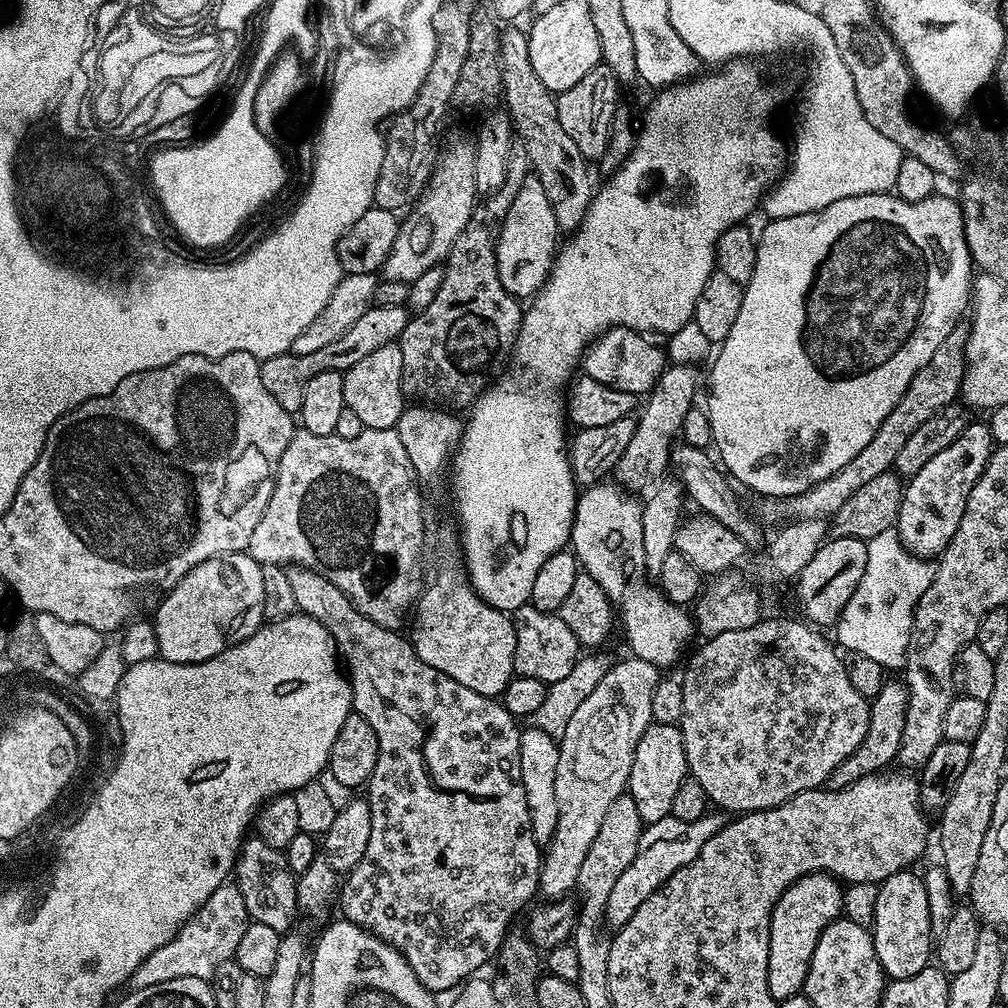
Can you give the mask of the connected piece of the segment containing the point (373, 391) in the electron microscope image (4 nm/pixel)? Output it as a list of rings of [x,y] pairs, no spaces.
[[[399,343],[378,346],[354,362],[343,373],[344,406],[354,410],[358,418],[362,418],[365,428],[395,428],[399,416],[406,407],[406,397],[402,390],[402,350]]]

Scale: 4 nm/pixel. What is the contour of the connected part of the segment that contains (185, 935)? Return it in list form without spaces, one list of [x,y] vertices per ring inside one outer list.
[[[225,882],[206,898],[206,902],[178,930],[178,934],[166,946],[158,946],[142,966],[133,974],[130,984],[133,989],[158,986],[158,982],[170,982],[170,978],[202,978],[211,981],[214,970],[222,962],[233,959],[238,950],[238,941],[246,934],[250,922],[242,890],[234,882]]]

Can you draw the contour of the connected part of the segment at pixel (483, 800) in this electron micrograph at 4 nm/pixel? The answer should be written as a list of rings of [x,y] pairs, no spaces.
[[[292,566],[287,569],[290,587],[294,590],[297,609],[303,615],[314,618],[326,626],[328,633],[334,638],[336,651],[343,667],[346,679],[352,686],[352,706],[358,715],[366,718],[370,726],[374,726],[374,734],[378,734],[378,766],[374,766],[374,774],[366,785],[366,799],[370,806],[370,842],[366,845],[366,854],[362,854],[362,862],[347,873],[345,882],[338,892],[338,908],[341,908],[343,919],[372,932],[379,940],[394,946],[410,962],[410,968],[433,994],[441,994],[447,988],[455,989],[463,985],[488,959],[495,957],[500,951],[500,943],[513,927],[512,919],[516,914],[527,909],[533,903],[532,895],[537,895],[540,886],[540,865],[542,848],[536,843],[531,832],[530,813],[526,806],[526,793],[522,786],[522,769],[519,765],[519,738],[521,729],[516,728],[517,717],[511,716],[504,709],[499,699],[482,694],[474,694],[467,686],[440,673],[434,667],[422,662],[412,648],[412,641],[407,635],[399,636],[399,631],[378,626],[378,622],[370,622],[366,614],[362,614],[354,606],[354,602],[334,582],[320,576],[314,570]]]

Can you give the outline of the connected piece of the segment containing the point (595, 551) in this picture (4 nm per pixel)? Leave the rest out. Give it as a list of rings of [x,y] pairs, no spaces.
[[[601,482],[585,487],[579,493],[576,502],[576,517],[572,523],[571,547],[576,553],[579,567],[590,574],[606,590],[613,609],[618,613],[618,620],[624,623],[624,636],[632,647],[631,655],[637,660],[645,660],[661,670],[667,670],[685,655],[684,647],[694,636],[694,620],[691,615],[684,616],[685,609],[667,599],[655,583],[648,584],[650,573],[646,566],[646,550],[642,550],[641,505],[635,504],[631,495],[622,491],[616,482]]]

